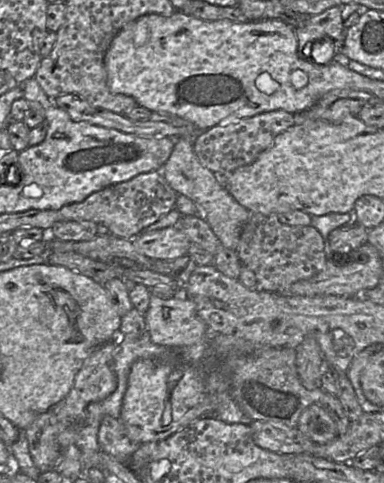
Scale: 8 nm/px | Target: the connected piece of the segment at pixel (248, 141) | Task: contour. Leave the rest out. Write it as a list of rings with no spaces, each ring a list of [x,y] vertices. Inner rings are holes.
[[[274,110],[249,118],[223,120],[199,133],[193,140],[193,151],[200,164],[213,173],[228,173],[252,164],[274,139],[292,127],[295,116],[284,110]]]

